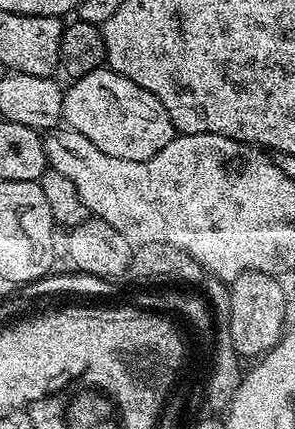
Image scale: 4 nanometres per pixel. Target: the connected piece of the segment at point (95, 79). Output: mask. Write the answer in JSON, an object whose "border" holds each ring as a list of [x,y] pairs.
{"border":[[[100,69],[74,80],[63,93],[62,122],[71,130],[89,137],[101,153],[121,157],[125,161],[145,161],[174,139],[177,132],[165,105],[141,85],[121,77],[110,69]]]}

